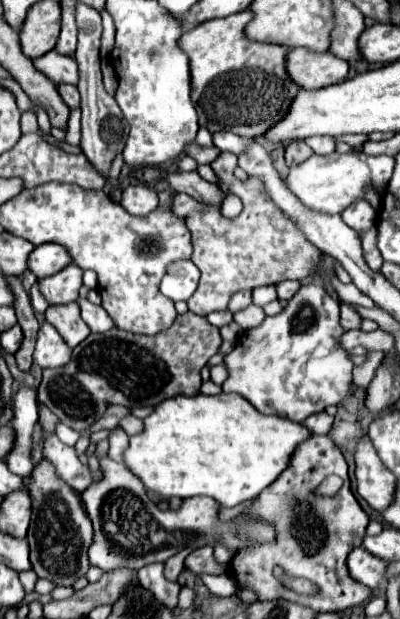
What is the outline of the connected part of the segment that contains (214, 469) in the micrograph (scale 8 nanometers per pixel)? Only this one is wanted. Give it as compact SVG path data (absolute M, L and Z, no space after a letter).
M218 393L212 397L178 395L162 401L154 413L144 419L144 431L130 437L124 463L136 477L140 477L148 491L154 491L164 499L208 495L214 497L220 507L234 507L242 501L258 497L270 483L274 483L274 479L288 467L296 447L310 437L312 431L302 423L294 423L276 415L264 415L236 393Z

